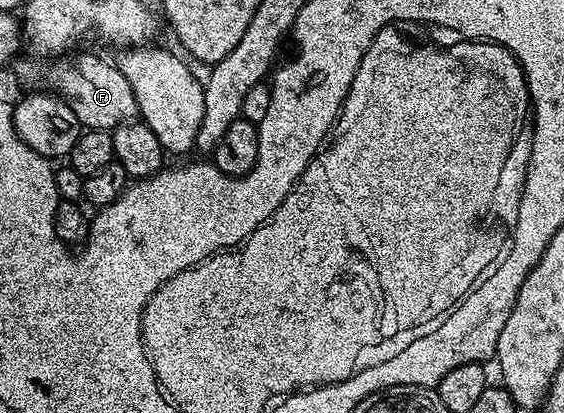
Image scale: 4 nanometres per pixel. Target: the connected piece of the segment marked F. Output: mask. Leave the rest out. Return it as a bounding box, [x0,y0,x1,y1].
[46,52,138,130]

